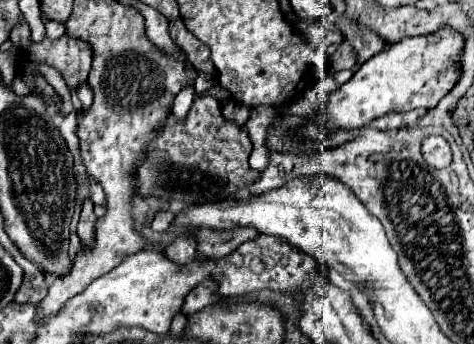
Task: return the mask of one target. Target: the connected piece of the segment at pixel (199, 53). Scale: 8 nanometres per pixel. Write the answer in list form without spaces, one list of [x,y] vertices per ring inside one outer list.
[[[181,19],[177,21],[171,21],[169,23],[169,35],[173,37],[173,41],[187,53],[187,57],[191,59],[193,67],[197,67],[197,71],[205,71],[205,73],[215,73],[215,65],[211,61],[211,55],[209,55],[209,47],[199,41],[197,37],[193,37]]]

